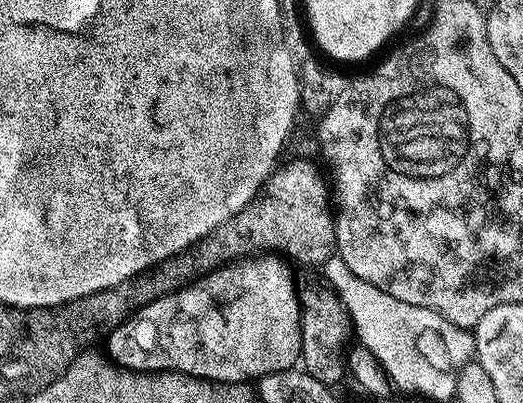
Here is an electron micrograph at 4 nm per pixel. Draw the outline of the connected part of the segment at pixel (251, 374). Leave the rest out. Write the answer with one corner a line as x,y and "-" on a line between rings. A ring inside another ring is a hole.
252,256
229,262
183,290
161,296
161,300
153,300
153,304
145,304
145,308
107,335
105,353
124,370
184,374
203,378
206,382
251,384
273,372
290,370
300,361
303,352
299,292
290,268
279,256

